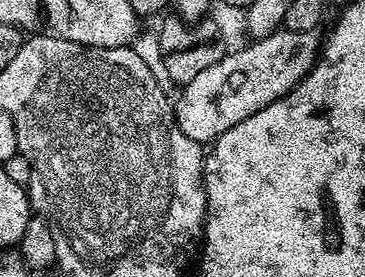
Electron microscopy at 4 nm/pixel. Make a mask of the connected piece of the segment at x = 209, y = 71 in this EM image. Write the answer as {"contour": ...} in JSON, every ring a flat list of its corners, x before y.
{"contour":[[282,27,276,33,250,40,248,42,250,45,245,45,234,53,233,50,226,52,225,57,219,59,219,63,211,63,211,67,203,67,203,71,199,71,195,79,184,82,182,89,185,90,182,91,181,98,176,98,175,112,179,131,183,131,187,139,198,141,202,147,208,146,227,131,231,131,235,123,243,123,243,119,255,115,255,111,267,107,284,93,289,93,308,75,317,62,323,44,322,34,319,34,320,32,317,31,296,33]]}

